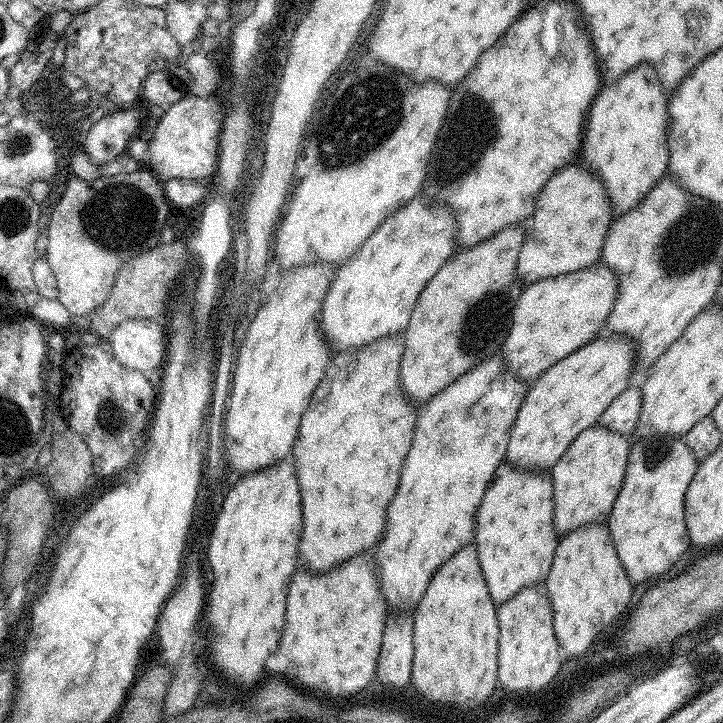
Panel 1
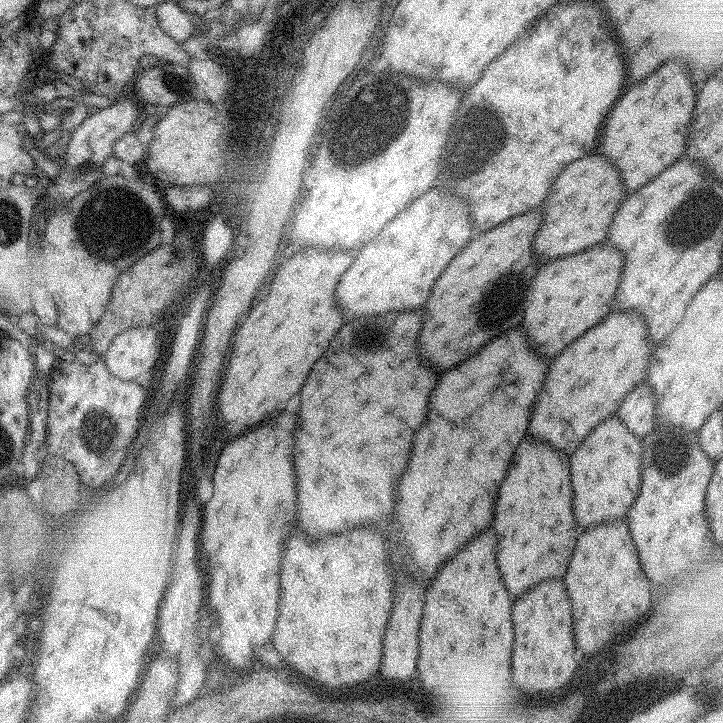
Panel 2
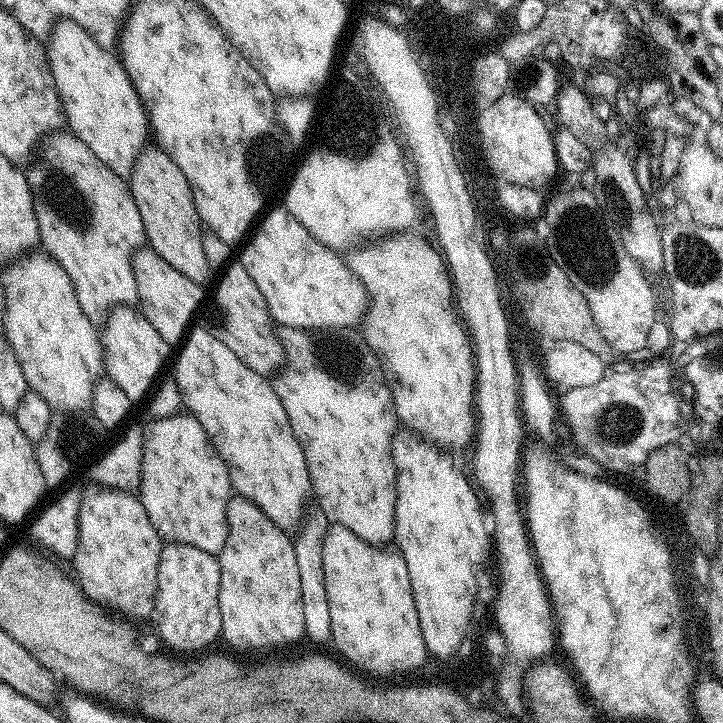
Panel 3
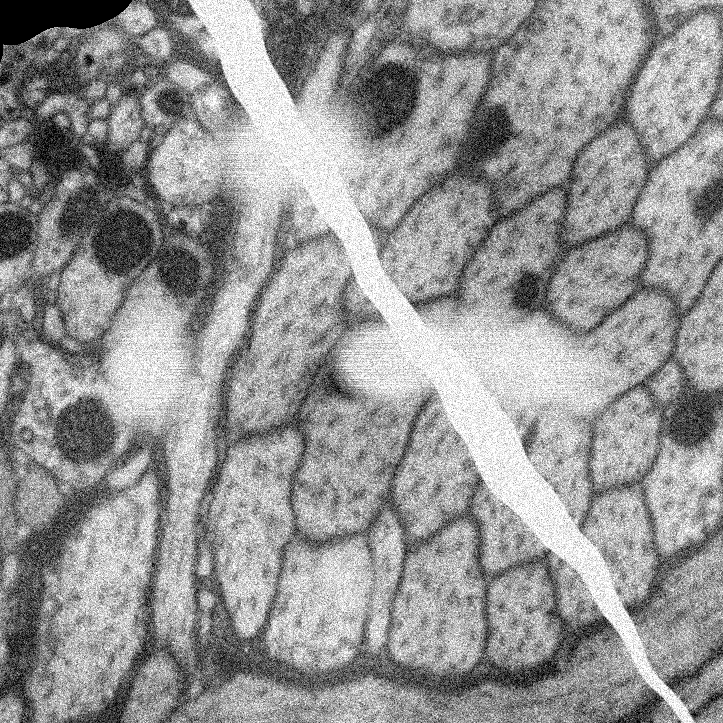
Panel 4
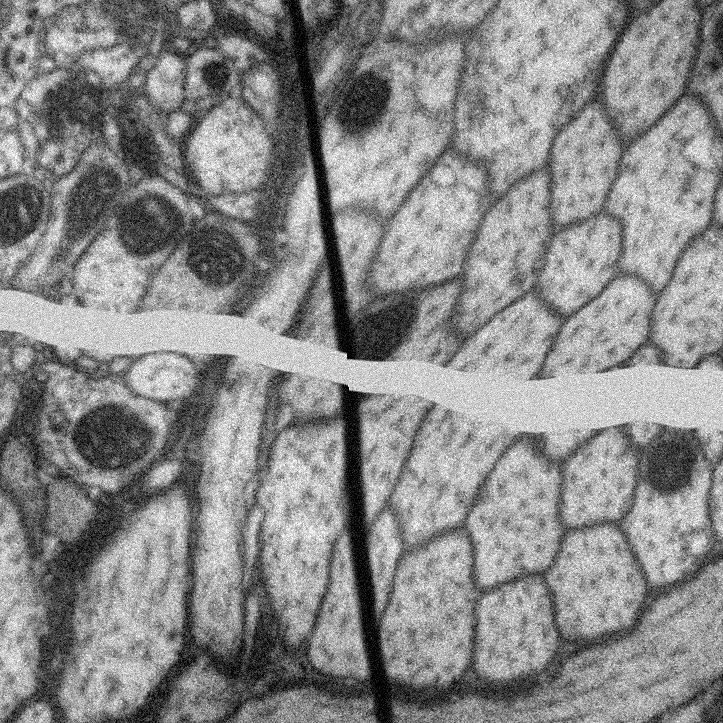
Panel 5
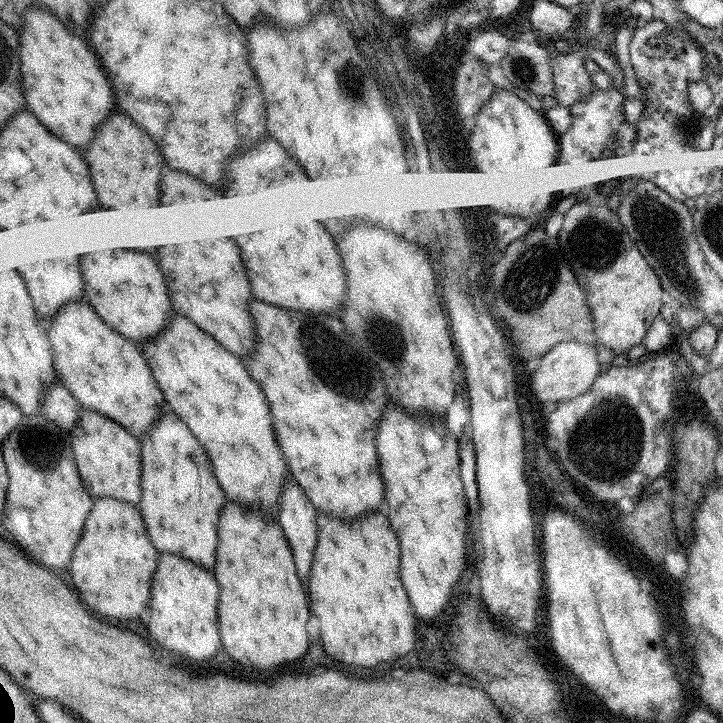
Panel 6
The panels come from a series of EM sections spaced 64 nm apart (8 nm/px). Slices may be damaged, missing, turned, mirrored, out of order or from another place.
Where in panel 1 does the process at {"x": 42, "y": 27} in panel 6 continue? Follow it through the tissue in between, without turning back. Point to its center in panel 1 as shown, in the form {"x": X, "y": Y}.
{"x": 625, "y": 145}

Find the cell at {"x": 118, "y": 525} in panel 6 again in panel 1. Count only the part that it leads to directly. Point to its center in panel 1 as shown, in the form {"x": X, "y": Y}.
{"x": 589, "y": 590}

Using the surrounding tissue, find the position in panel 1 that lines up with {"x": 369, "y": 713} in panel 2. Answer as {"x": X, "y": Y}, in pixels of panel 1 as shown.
{"x": 371, "y": 711}

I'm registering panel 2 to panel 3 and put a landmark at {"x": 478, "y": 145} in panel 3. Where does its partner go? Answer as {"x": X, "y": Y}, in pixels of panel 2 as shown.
{"x": 237, "y": 153}

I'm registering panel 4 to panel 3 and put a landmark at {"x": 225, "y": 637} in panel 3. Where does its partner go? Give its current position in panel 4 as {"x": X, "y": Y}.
{"x": 476, "y": 669}

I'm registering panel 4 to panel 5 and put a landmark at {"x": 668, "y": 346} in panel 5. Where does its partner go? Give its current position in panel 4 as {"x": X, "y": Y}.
{"x": 698, "y": 359}

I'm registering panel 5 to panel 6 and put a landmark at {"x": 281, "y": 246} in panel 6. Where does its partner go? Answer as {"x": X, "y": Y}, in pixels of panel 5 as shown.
{"x": 446, "y": 215}

